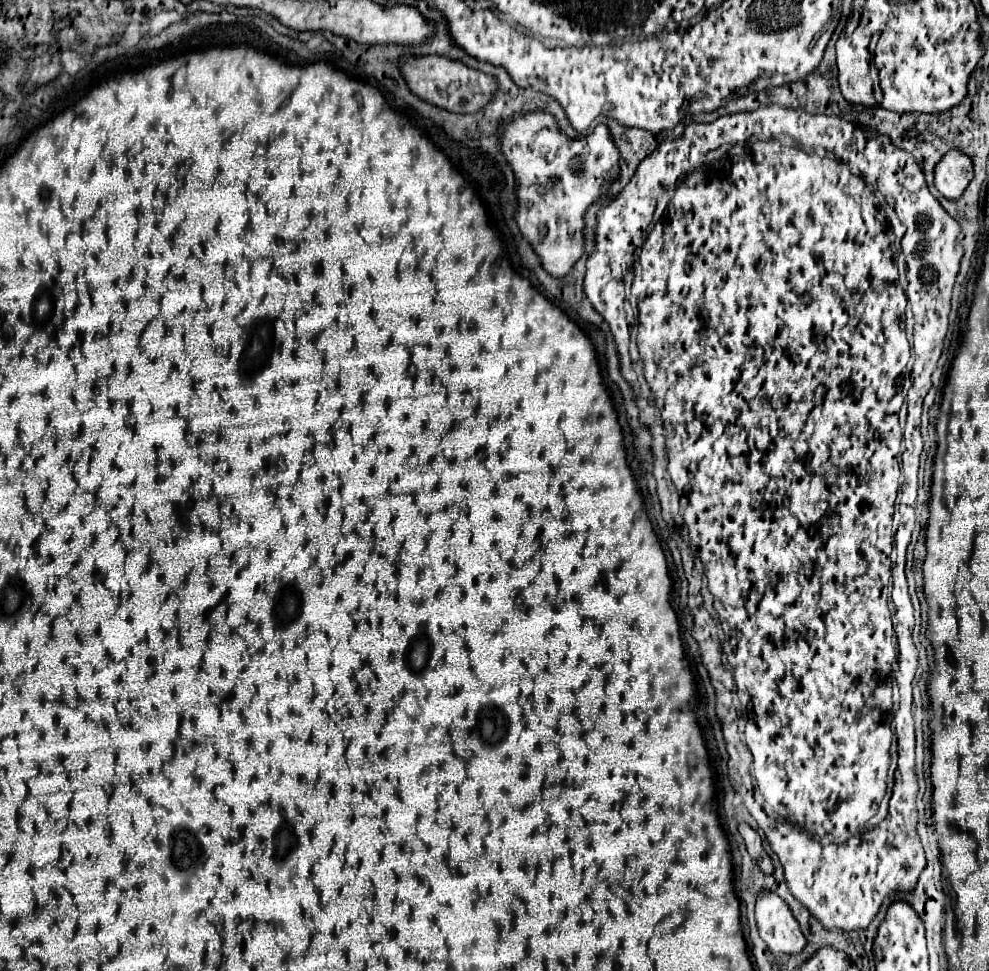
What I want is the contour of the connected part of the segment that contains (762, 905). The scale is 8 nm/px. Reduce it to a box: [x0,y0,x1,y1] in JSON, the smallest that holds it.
[755,889,805,955]

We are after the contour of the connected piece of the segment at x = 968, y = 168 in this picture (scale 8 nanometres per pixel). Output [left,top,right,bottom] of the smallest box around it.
[935,149,973,199]

